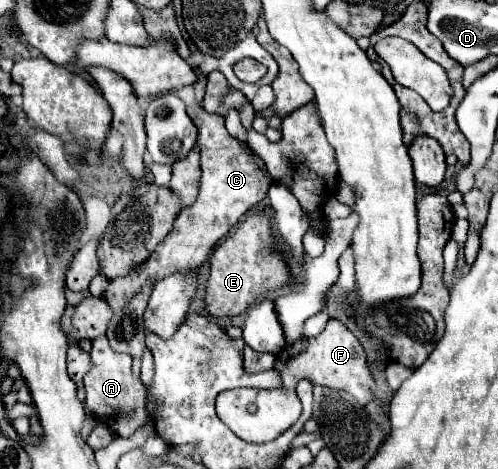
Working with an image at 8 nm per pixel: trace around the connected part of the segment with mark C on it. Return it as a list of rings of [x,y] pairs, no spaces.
[[[205,79],[197,81],[193,89],[197,101],[193,107],[187,107],[187,113],[195,121],[195,127],[199,131],[197,141],[201,145],[201,171],[203,171],[197,201],[191,207],[181,209],[173,223],[173,229],[167,233],[167,237],[159,243],[159,247],[155,249],[155,253],[151,253],[147,261],[139,263],[139,267],[135,267],[131,275],[123,279],[113,279],[109,283],[105,299],[113,311],[123,307],[123,303],[127,303],[127,299],[131,299],[131,295],[135,295],[135,291],[139,291],[139,287],[147,283],[147,279],[155,285],[159,279],[165,279],[167,275],[173,273],[183,271],[197,273],[199,267],[209,259],[209,253],[213,251],[215,243],[221,237],[225,237],[231,231],[231,227],[237,225],[239,219],[253,205],[267,197],[267,189],[273,183],[273,179],[267,175],[263,159],[259,159],[245,143],[229,135],[229,131],[225,129],[225,119],[221,115],[205,113],[201,109],[201,101],[205,95]]]

